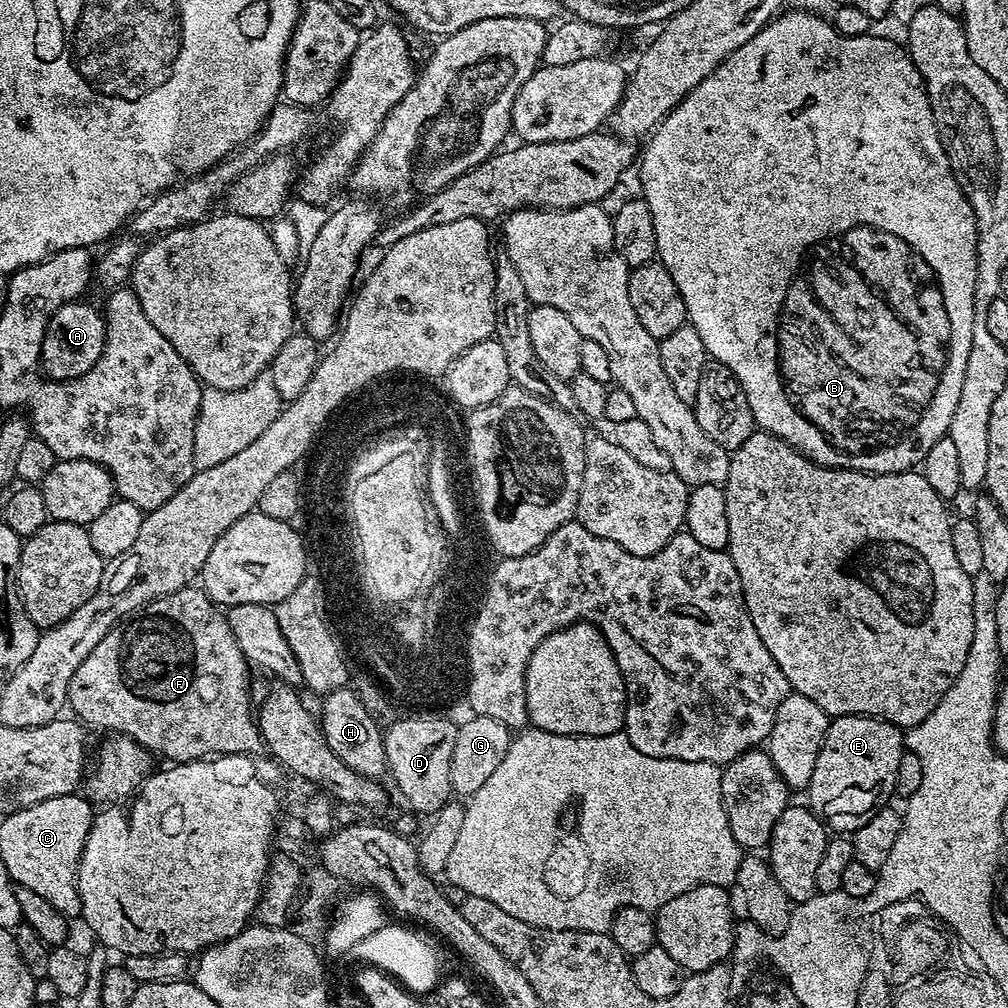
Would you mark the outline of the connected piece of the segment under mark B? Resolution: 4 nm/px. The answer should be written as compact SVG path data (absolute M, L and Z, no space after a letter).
M788 12L777 15L769 20L768 25L750 42L734 50L719 64L708 77L703 80L672 113L656 127L647 141L648 149L644 152L644 161L640 164L640 184L644 187L642 199L650 206L650 214L654 214L654 234L656 235L656 251L659 263L670 270L670 278L674 278L674 286L682 294L682 302L686 302L688 320L698 330L702 342L706 346L711 359L722 362L738 378L742 390L746 394L746 402L750 402L750 410L756 419L757 429L769 432L772 436L784 440L791 448L797 448L804 456L809 456L816 464L827 468L848 468L852 472L870 472L873 476L885 476L895 472L911 472L923 465L926 454L934 442L938 442L948 434L948 427L954 418L954 410L958 410L958 398L962 398L962 378L966 374L966 358L970 358L972 345L972 323L976 307L974 306L974 286L976 285L976 219L970 202L960 189L960 183L952 173L946 150L940 141L940 132L934 122L932 103L924 92L924 80L920 71L914 66L911 56L903 47L900 48L892 40L884 36L869 34L866 36L843 36L836 32L831 19L815 16L812 12Z

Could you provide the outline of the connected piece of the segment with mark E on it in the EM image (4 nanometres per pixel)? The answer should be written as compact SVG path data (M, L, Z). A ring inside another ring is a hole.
M838 716L835 717L829 723L828 733L824 736L824 745L822 750L818 754L818 762L814 762L814 774L810 778L808 787L806 789L806 795L808 795L808 800L806 800L807 807L811 808L817 816L823 818L833 829L837 828L838 831L844 832L840 834L851 834L856 831L856 829L861 828L864 825L865 820L868 819L869 815L881 806L887 805L889 803L888 795L891 797L896 791L896 775L898 774L898 764L902 762L902 758L905 754L904 747L904 732L897 728L895 724L886 722L885 720L878 720L874 716Z

